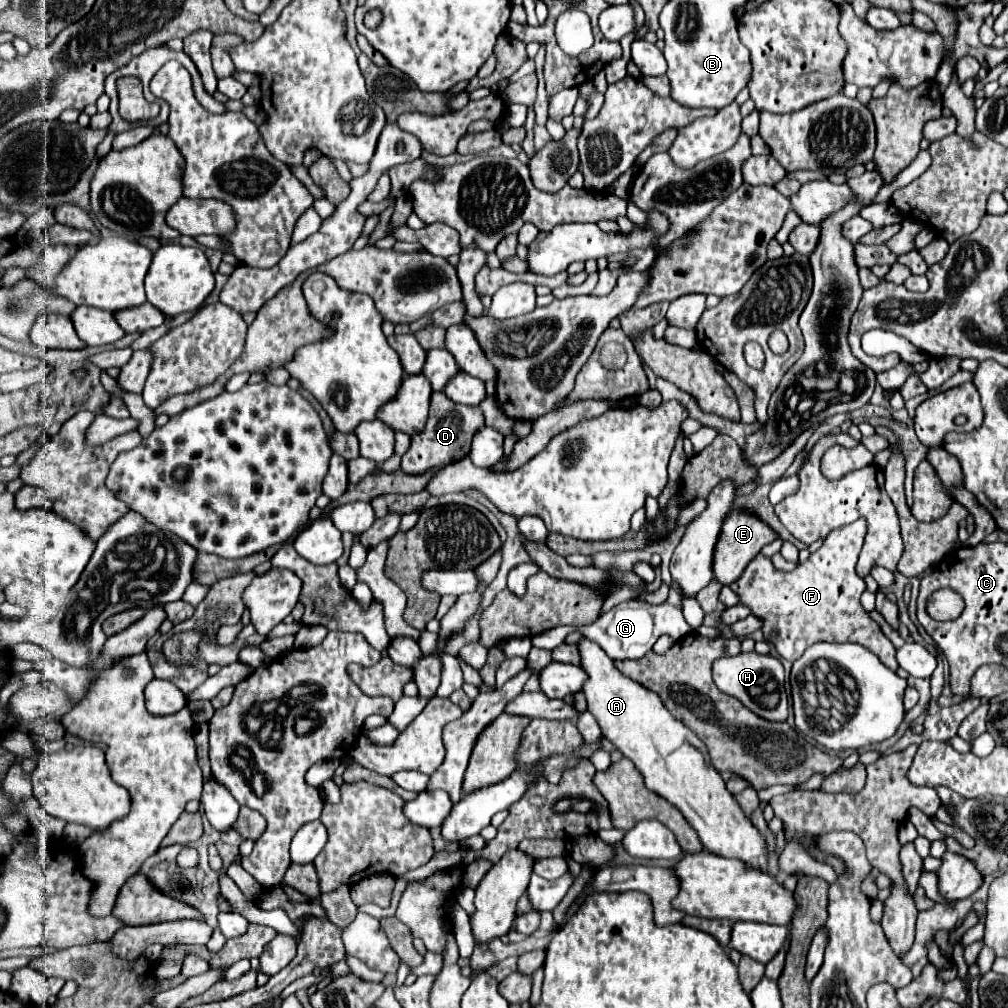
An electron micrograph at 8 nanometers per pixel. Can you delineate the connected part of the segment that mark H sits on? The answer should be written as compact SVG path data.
M739 653L735 657L721 657L713 663L713 681L715 685L727 693L737 697L745 707L753 713L761 715L763 719L771 721L785 721L788 718L788 700L784 687L785 670L781 661L771 655Z

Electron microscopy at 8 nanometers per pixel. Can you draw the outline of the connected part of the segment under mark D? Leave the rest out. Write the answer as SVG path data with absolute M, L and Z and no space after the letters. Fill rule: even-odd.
M433 393L431 395L431 411L429 421L425 425L425 431L411 437L411 447L403 455L401 469L409 475L425 475L437 467L445 467L449 463L455 463L457 459L463 459L471 449L471 439L483 427L483 413L479 407L467 407L453 403L445 393Z

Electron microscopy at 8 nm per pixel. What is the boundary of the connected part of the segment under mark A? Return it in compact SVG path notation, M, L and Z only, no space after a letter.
M581 639L579 651L581 667L589 675L583 687L587 711L593 713L603 735L623 753L623 757L633 761L637 771L643 775L645 785L653 793L661 795L683 813L707 851L741 859L747 863L747 867L759 869L759 857L765 855L765 841L743 815L735 797L727 793L725 781L713 769L707 747L701 743L701 739L679 723L653 691L625 677L613 665L609 655L597 647L597 643Z

